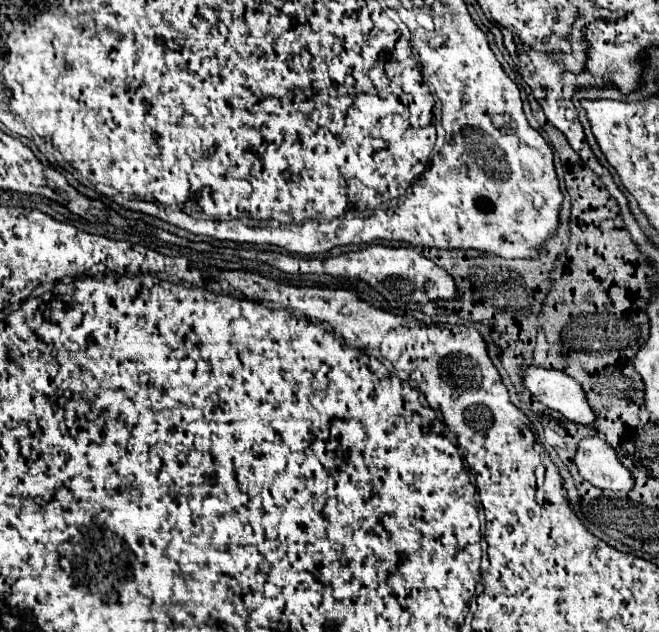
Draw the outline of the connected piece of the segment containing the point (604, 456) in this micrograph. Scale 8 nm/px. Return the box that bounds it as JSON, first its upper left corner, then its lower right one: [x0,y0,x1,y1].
[574,438,632,490]

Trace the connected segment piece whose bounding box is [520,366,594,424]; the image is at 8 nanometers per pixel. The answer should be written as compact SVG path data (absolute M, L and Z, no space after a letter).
M522 366L520 380L534 398L538 398L548 408L558 410L564 418L580 424L590 424L594 420L580 384L576 384L576 380L564 372Z

